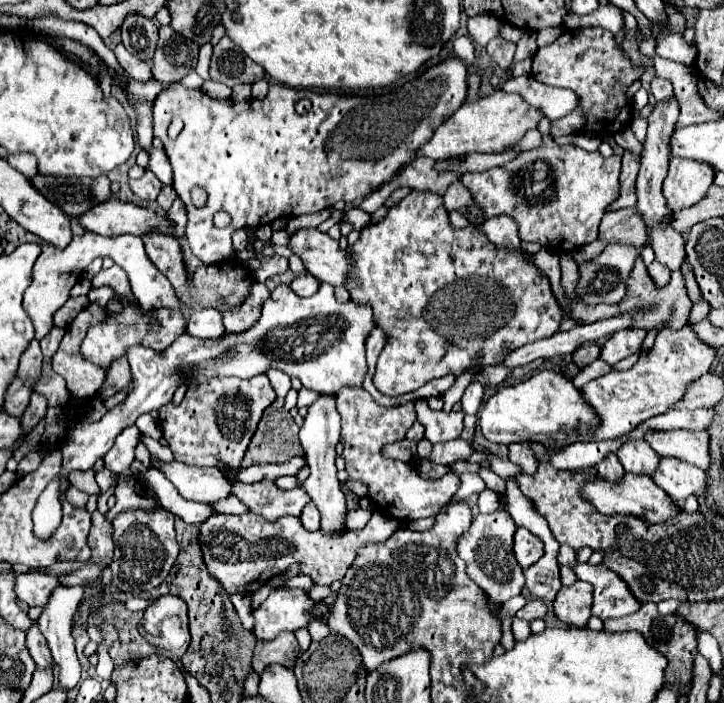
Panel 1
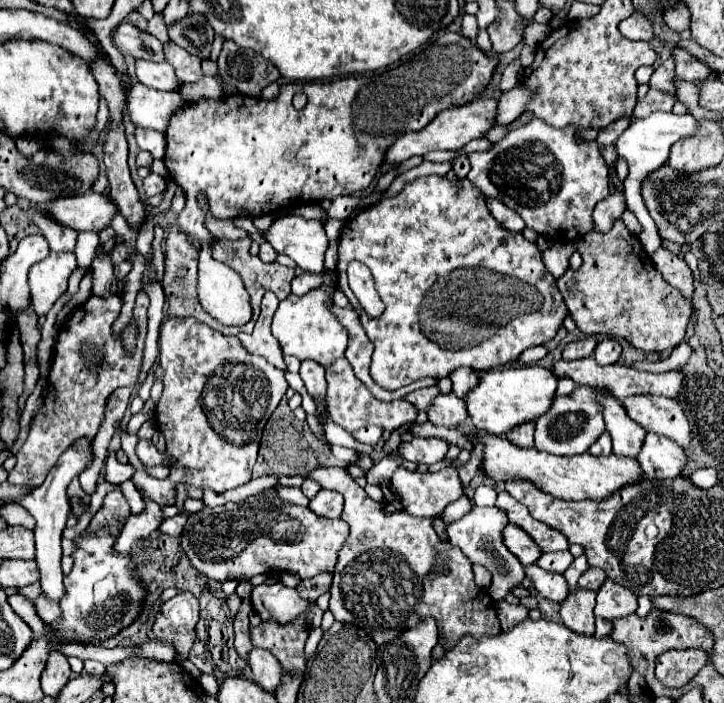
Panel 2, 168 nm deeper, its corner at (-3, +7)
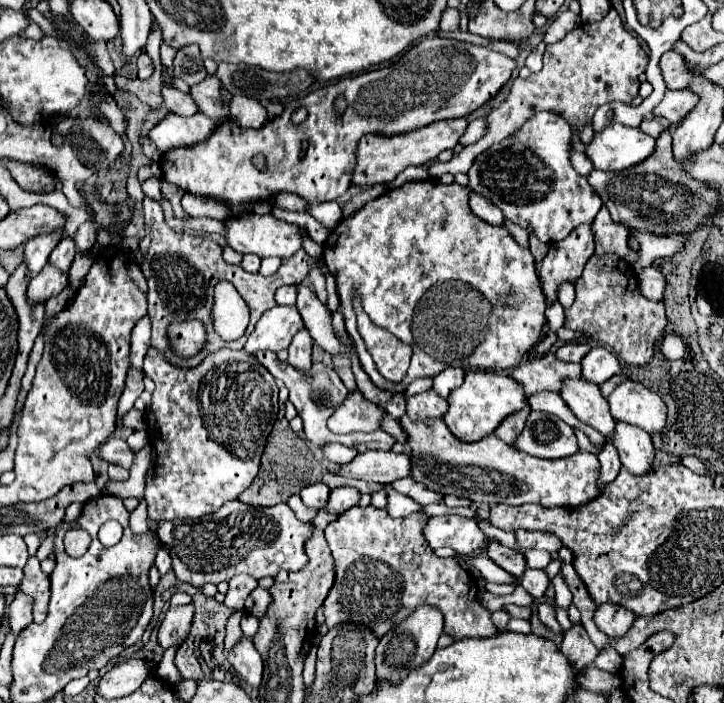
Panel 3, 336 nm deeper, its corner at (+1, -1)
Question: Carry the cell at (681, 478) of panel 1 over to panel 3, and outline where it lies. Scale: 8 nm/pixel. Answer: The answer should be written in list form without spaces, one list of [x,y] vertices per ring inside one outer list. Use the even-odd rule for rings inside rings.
[[[616,421],[614,445],[618,447],[622,465],[636,477],[648,475],[654,469],[654,443],[640,427],[630,427],[628,423]]]

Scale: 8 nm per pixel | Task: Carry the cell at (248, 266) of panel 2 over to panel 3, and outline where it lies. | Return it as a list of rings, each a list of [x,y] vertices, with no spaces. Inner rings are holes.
[[[144,197],[142,205],[144,205],[144,217],[146,217],[146,235],[140,241],[140,253],[144,257],[140,263],[140,269],[148,281],[148,313],[152,319],[152,347],[162,351],[162,355],[170,363],[179,367],[196,367],[208,353],[214,353],[222,347],[242,349],[248,339],[248,333],[252,333],[252,329],[258,323],[258,319],[262,317],[262,313],[276,305],[274,291],[282,285],[298,285],[306,277],[308,269],[314,265],[310,255],[302,249],[302,251],[298,251],[298,255],[294,255],[294,259],[282,261],[282,267],[278,269],[278,273],[274,273],[270,277],[264,277],[260,273],[248,273],[240,265],[226,263],[222,257],[222,247],[216,241],[212,241],[210,237],[176,233],[174,229],[170,229],[164,223],[160,203],[154,201],[152,197]],[[220,279],[232,281],[234,287],[238,289],[238,293],[242,295],[242,299],[250,307],[250,325],[248,325],[246,333],[238,341],[232,341],[232,343],[218,339],[218,335],[214,335],[214,331],[210,331],[210,323],[208,323],[208,311],[212,307],[212,293],[214,293],[212,289],[214,289],[216,281],[220,281]],[[192,319],[198,319],[204,323],[208,341],[202,347],[201,353],[186,359],[173,352],[168,339],[168,325],[192,321]]]

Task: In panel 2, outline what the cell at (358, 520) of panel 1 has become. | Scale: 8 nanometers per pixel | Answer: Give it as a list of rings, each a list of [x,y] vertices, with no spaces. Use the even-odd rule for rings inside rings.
[[[320,489],[318,495],[310,501],[310,509],[314,509],[322,517],[338,517],[342,513],[344,499],[342,493],[332,489]]]

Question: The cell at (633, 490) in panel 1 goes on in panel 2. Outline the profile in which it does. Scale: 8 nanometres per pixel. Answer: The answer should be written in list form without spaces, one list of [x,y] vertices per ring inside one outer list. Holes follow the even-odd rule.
[[[476,433],[468,439],[472,441],[472,445],[476,445],[476,441],[480,441],[484,445],[482,469],[484,469],[484,475],[494,481],[496,489],[504,487],[506,481],[530,481],[530,483],[534,483],[534,487],[542,489],[544,493],[564,499],[564,501],[582,501],[582,499],[600,501],[600,499],[612,495],[614,491],[618,491],[620,487],[642,479],[642,469],[636,459],[618,457],[614,453],[594,457],[586,451],[586,453],[578,453],[578,455],[570,455],[570,457],[558,457],[558,455],[550,455],[546,451],[536,451],[534,447],[522,449],[522,447],[510,443],[502,435]]]

